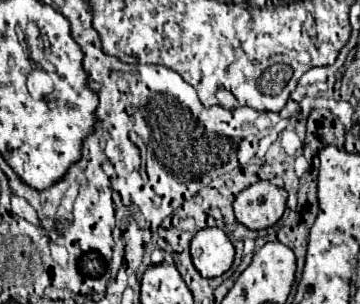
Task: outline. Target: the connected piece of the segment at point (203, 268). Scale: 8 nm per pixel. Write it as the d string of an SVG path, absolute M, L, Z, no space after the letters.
M200 229L192 243L190 253L194 267L206 279L220 277L226 273L234 261L234 247L222 229Z

